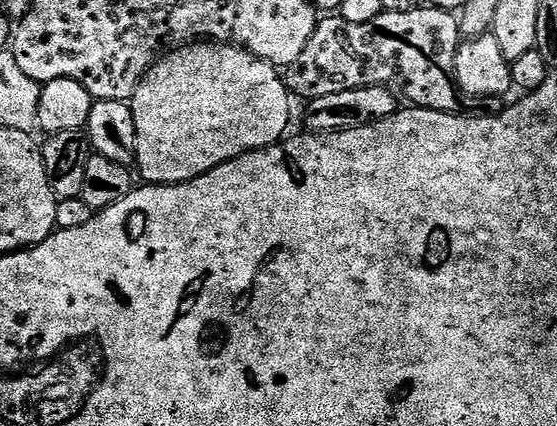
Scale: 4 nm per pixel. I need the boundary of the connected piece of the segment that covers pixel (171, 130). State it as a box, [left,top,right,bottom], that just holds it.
[133,39,291,185]

